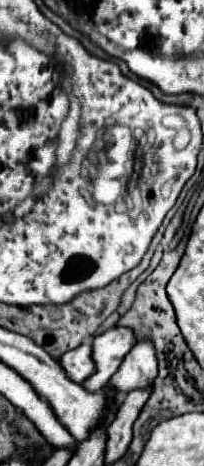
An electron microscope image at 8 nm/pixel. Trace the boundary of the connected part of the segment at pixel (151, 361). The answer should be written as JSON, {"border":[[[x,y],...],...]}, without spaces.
{"border":[[[139,340],[133,350],[125,356],[117,374],[109,380],[113,390],[119,396],[125,396],[131,390],[145,390],[153,384],[157,376],[157,358],[151,342]]]}

